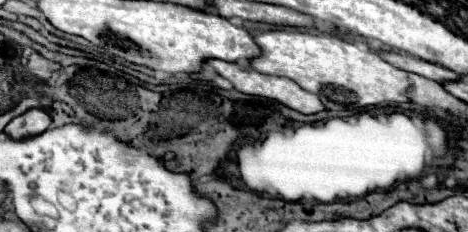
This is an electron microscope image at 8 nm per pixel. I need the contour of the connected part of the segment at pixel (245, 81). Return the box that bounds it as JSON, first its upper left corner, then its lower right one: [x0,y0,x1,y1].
[207,60,325,114]

